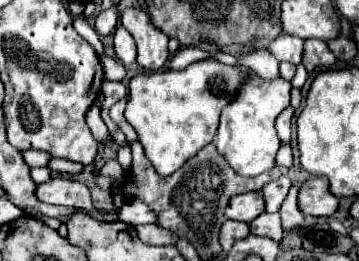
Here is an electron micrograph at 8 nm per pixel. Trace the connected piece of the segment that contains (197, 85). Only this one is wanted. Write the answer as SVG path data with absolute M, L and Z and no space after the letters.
M206 58L184 70L164 70L130 78L126 120L138 132L138 140L158 174L174 174L200 148L212 142L220 112L236 98L246 74L248 70L244 66L226 66L216 58Z

